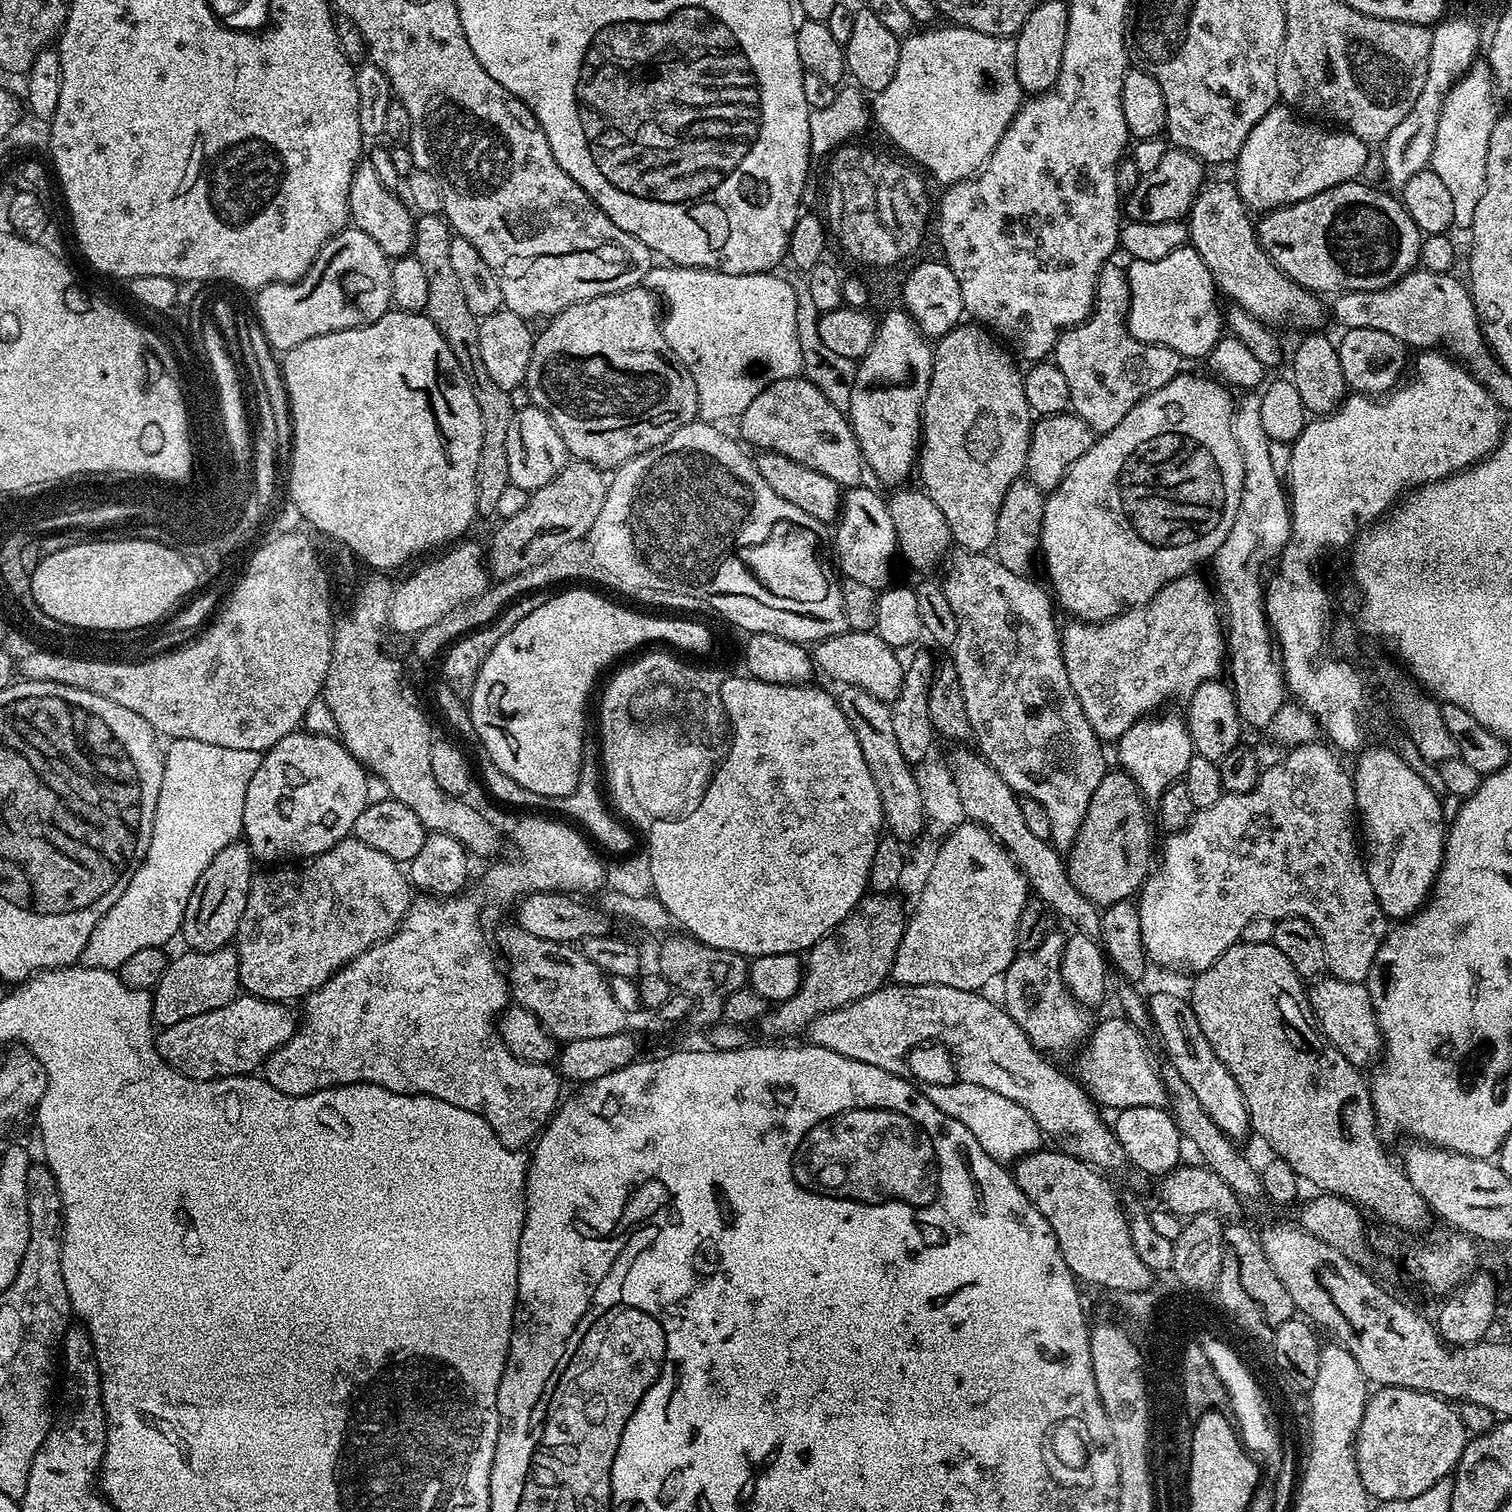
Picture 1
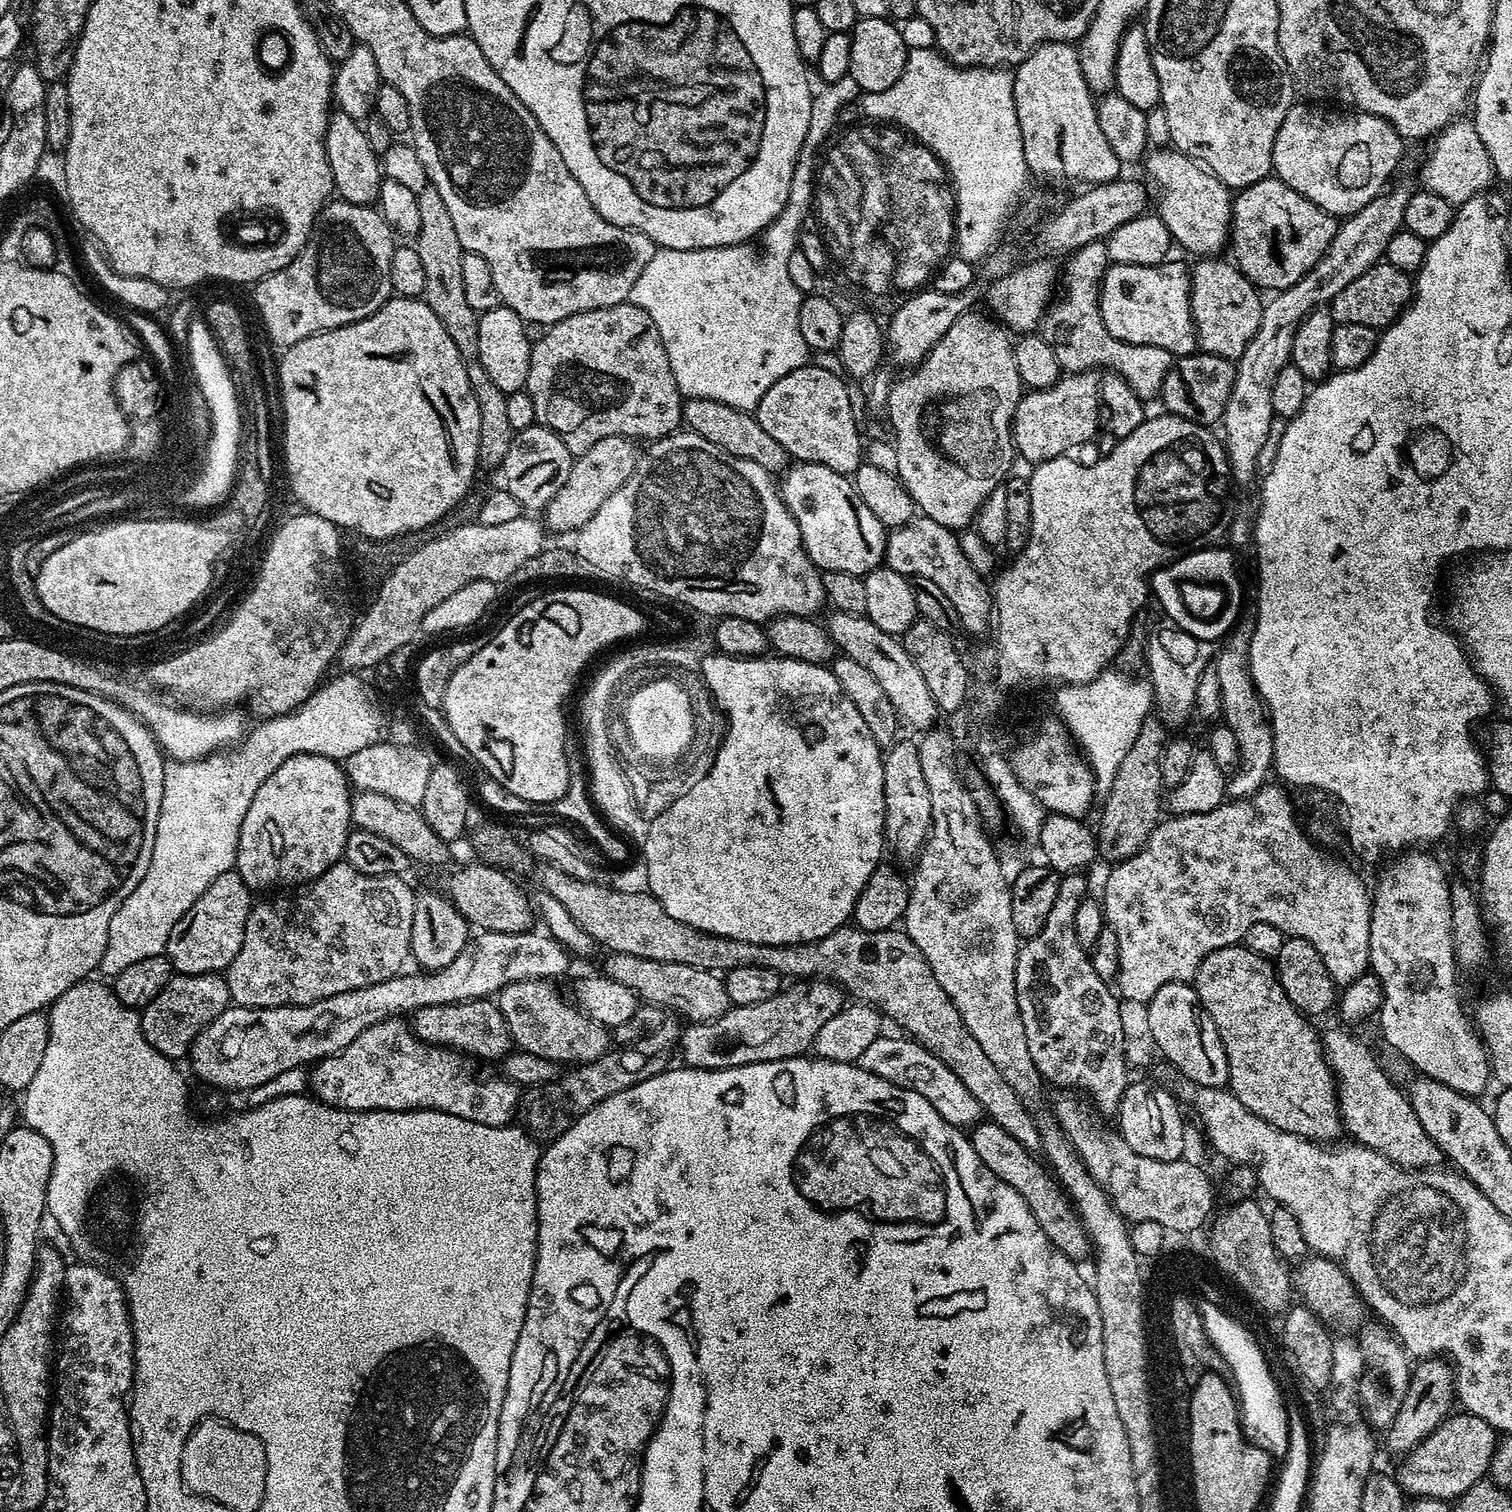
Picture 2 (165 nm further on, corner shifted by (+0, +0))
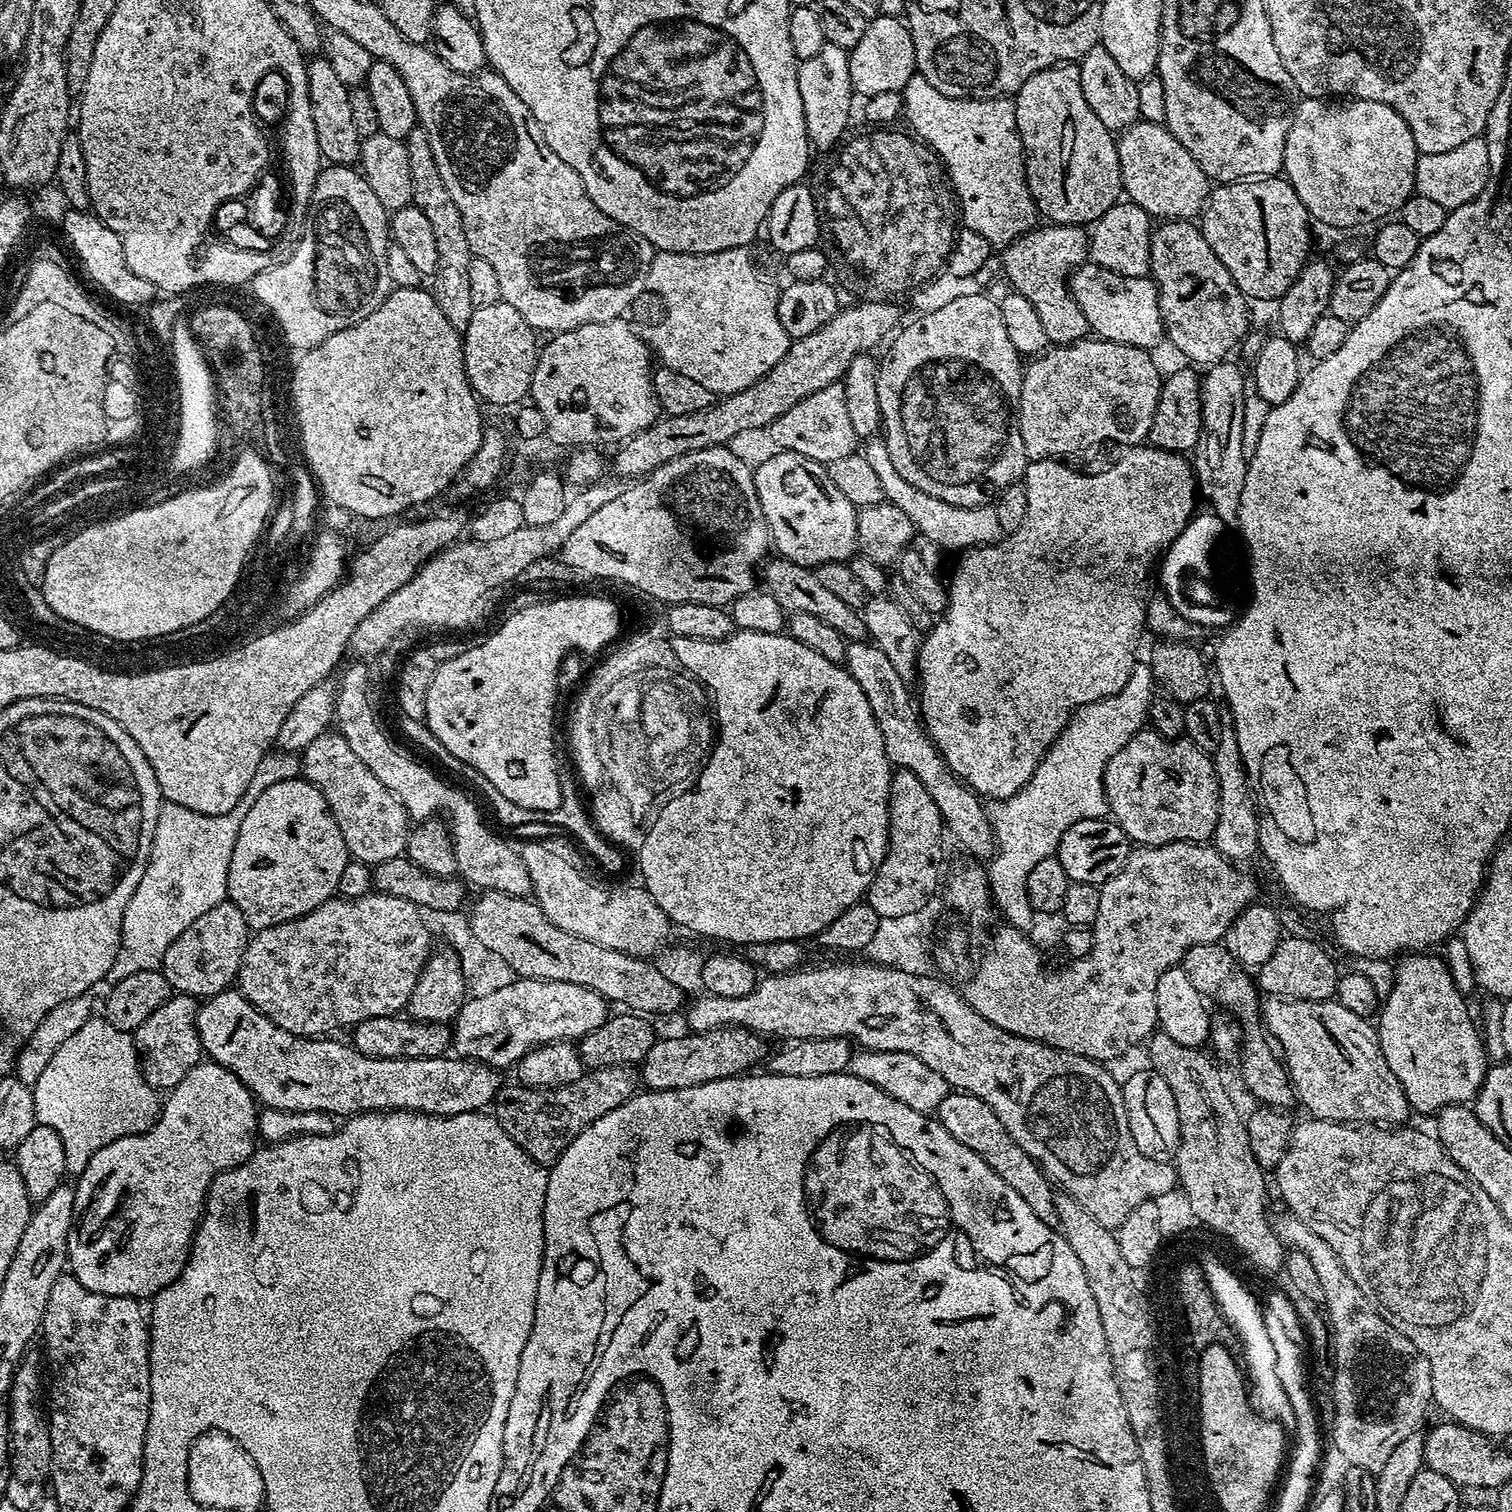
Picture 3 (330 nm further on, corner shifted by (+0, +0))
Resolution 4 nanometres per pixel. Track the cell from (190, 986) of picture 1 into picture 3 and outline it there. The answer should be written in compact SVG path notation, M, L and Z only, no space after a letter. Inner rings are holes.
M173 994L169 1000L162 1002L142 1026L138 1026L134 1033L136 1050L140 1058L140 1069L148 1085L157 1090L171 1090L194 1070L194 1066L201 1063L202 1049L200 1035L196 1025L197 997Z

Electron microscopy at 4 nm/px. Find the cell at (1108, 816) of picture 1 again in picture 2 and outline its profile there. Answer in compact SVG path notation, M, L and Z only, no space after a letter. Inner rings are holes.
M1149 714L1144 719L1142 730L1138 730L1138 738L1134 738L1134 746L1130 746L1126 758L1122 758L1122 766L1118 766L1118 774L1114 774L1108 795L1103 797L1104 809L1100 812L1098 827L1098 852L1111 862L1128 860L1138 854L1138 850L1144 848L1144 843L1162 819L1160 752L1166 743L1164 730L1166 724L1159 715Z

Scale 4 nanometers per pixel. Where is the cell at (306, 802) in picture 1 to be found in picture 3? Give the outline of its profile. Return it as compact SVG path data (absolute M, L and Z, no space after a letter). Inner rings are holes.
M303 778L283 780L277 784L271 784L266 790L262 790L262 794L258 794L258 802L254 802L254 806L250 806L250 810L246 810L246 818L242 818L242 826L238 830L238 838L234 842L234 854L230 858L227 899L236 904L238 910L242 910L249 929L269 928L274 924L281 924L287 920L298 918L302 914L322 906L322 902L333 899L337 895L338 878L342 878L342 870L348 865L349 859L348 847L342 838L342 830L338 830L338 822L334 822L332 811L328 809L328 803L324 795L310 781Z

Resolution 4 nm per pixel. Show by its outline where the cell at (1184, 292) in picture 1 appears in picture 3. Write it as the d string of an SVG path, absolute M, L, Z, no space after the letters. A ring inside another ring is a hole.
M1085 262L1072 273L1070 287L1072 297L1078 306L1082 306L1082 314L1086 314L1089 329L1099 339L1149 350L1156 350L1160 343L1165 343L1164 319L1160 313L1155 280L1148 276L1126 278L1094 263Z

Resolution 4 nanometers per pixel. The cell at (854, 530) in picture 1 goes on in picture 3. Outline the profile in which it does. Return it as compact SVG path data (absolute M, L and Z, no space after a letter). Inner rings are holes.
M783 450L773 451L773 456L768 456L760 465L755 465L752 477L754 478L754 486L758 490L758 502L762 502L762 514L766 514L766 522L768 523L768 530L770 533L771 543L774 545L781 557L785 560L792 560L796 564L802 565L804 568L815 569L817 564L825 564L826 562L838 562L843 560L845 562L851 561L852 557L858 552L858 522L856 507L852 505L838 491L838 486L834 486L834 481L831 480L827 467L818 462L814 462L810 458L806 458L802 454L794 454L793 452L785 452Z

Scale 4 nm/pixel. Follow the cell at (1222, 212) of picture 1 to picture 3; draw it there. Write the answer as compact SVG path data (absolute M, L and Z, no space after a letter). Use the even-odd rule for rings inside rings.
M1141 119L1119 133L1116 149L1122 192L1131 203L1161 221L1192 220L1201 215L1210 191L1208 175L1164 124Z

